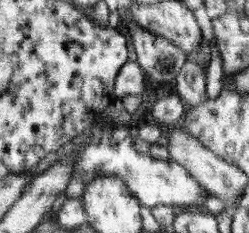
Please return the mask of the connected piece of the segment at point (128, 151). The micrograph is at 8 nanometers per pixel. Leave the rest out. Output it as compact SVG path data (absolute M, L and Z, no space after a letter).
M109 127L89 142L76 157L74 163L75 179L83 178L89 183L98 176L115 176L121 178L139 198L142 206L157 207L171 205L175 210L189 209L189 205L203 205L207 199L208 189L193 178L184 165L179 162L159 160L149 153L141 152L131 139L129 127Z

